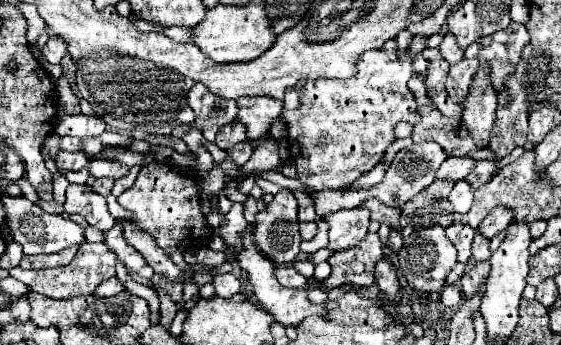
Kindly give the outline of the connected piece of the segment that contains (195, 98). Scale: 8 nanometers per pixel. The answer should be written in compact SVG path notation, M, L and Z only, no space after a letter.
M197 83L193 89L189 89L187 105L195 111L195 119L193 119L191 127L199 129L201 133L203 133L203 129L209 131L209 133L203 133L203 137L205 135L215 137L217 131L225 123L231 123L237 117L237 103L235 101L217 99L217 95L205 91L205 87L201 87L201 83Z

